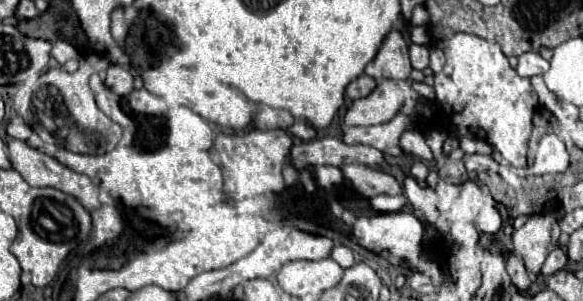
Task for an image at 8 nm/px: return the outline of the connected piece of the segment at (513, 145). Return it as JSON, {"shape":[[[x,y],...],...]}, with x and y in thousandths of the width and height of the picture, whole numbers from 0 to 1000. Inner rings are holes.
{"shape":[[[784,110],[777,116],[762,159],[775,223],[774,262],[791,269],[791,309],[822,329],[822,429],[818,455],[835,468],[846,495],[852,495],[880,555],[904,555],[904,482],[914,435],[914,369],[921,355],[921,329],[907,262],[887,249],[877,229],[870,189],[863,183],[852,143],[839,143],[818,116]],[[777,176],[777,199],[774,199]]]}

